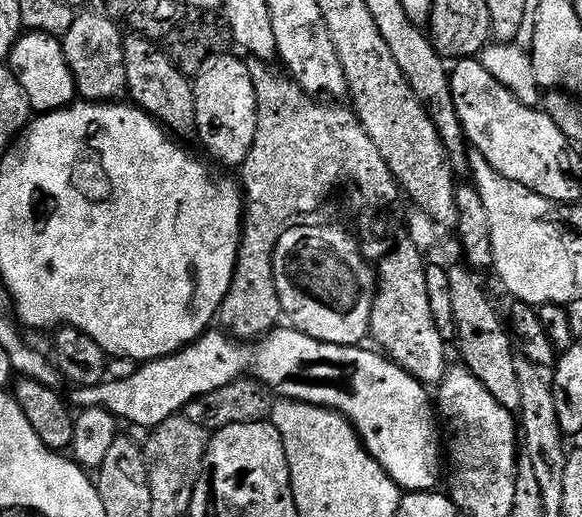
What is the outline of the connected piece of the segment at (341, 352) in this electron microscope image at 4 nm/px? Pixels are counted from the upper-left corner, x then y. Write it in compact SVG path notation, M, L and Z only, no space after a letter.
M208 329L188 347L182 347L163 359L144 362L129 377L111 377L95 387L72 390L69 399L76 408L104 407L117 417L131 415L132 421L139 427L154 429L182 413L197 397L205 397L205 393L214 393L216 389L225 389L225 385L233 381L254 376L279 399L296 399L309 405L328 407L330 411L347 418L363 440L367 452L385 468L389 477L404 492L436 490L441 483L441 431L437 426L437 411L432 396L431 399L427 396L428 388L378 350L362 351L364 348L359 345L329 345L294 329L283 330L270 331L254 343L232 339L219 329Z

